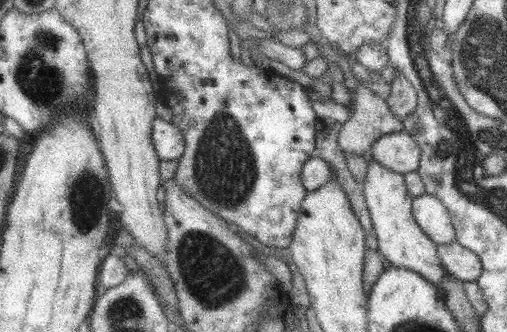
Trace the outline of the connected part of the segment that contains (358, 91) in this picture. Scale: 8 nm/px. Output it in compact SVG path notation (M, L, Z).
M357 82L357 87L351 89L353 98L353 113L350 113L348 121L345 121L341 125L338 132L337 143L339 149L344 154L355 154L355 156L365 157L367 156L373 143L383 137L383 135L389 135L389 133L397 133L397 131L403 131L403 124L401 124L401 118L395 118L389 114L387 104L384 99L381 99L375 95L371 90L361 86Z

